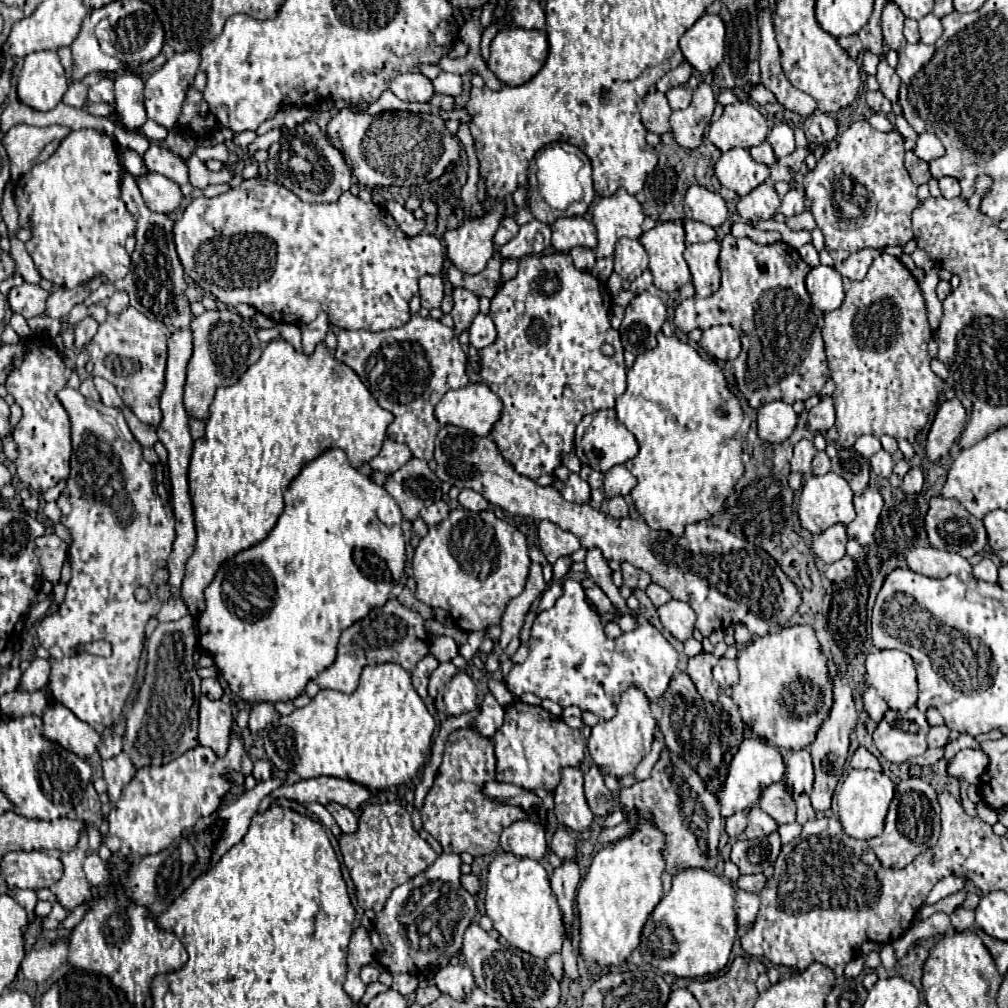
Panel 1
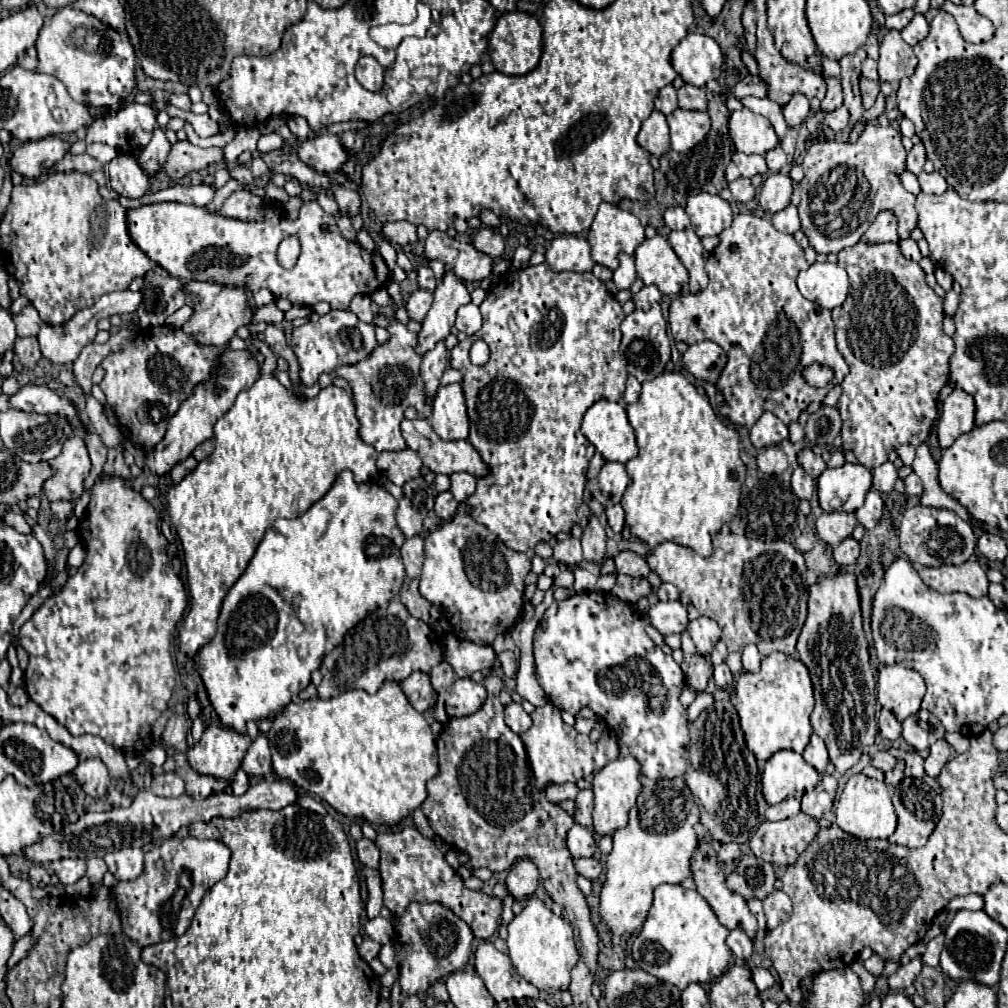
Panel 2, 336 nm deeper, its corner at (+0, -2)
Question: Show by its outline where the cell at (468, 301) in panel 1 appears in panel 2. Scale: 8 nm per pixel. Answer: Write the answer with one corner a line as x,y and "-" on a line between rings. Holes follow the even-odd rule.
439,342
431,352
427,352
423,356
423,364
421,364
421,376
425,382
427,404
431,404
431,400
435,398
445,368
447,368
447,348
443,342

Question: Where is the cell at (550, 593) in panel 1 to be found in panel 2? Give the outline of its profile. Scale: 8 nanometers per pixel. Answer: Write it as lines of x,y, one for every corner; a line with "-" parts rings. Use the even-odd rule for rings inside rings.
625,574
617,576
617,584
611,590
615,596
619,596
625,602
635,604
639,598
649,598
653,594
651,584
647,578
631,578

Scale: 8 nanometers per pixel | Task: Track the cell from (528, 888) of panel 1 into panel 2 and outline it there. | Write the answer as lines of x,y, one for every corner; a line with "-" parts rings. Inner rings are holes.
537,896
525,900
523,912
509,924
509,956
515,970
545,994
567,990
571,982
571,968
577,964
579,954
573,942
573,928
561,916
555,916

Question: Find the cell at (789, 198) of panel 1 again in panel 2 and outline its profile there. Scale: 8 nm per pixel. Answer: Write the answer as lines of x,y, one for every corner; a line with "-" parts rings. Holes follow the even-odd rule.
789,204
785,210
775,212
773,214
773,226
781,232
787,234
795,234
799,230
799,216
797,216
797,208
793,204

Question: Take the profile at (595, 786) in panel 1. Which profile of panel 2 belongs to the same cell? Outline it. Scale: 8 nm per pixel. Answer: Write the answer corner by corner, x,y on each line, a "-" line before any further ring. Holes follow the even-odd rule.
581,790
577,796
577,810
575,810
575,822
591,830
591,812
593,812
593,790

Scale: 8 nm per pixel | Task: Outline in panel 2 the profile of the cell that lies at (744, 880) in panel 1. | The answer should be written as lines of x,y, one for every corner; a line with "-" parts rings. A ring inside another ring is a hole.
775,890
763,900
767,922
785,922
791,916
791,900
785,892

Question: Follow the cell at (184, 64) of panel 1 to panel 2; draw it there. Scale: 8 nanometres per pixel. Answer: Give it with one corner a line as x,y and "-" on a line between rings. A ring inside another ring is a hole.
155,128
151,142
143,148
143,152
139,154
139,166
143,168
143,172
147,172
147,176
155,176
163,170
163,164
169,156
171,144
165,138
163,128

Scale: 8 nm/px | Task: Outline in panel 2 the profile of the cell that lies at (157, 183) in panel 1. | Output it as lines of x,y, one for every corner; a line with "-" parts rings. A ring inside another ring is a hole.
121,154
103,166
107,188
125,198
141,198
149,190
149,176
141,172
133,156

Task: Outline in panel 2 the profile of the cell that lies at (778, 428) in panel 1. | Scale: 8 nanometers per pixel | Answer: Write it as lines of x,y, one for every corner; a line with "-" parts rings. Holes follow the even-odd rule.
765,412
749,430
749,438
751,444
759,450
759,448
767,448
767,446
775,446
779,442
783,442
789,436
787,426
771,412

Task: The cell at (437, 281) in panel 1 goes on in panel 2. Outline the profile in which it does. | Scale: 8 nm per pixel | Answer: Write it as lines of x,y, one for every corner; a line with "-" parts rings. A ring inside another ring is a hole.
415,290
415,292
409,296
405,308
407,308
407,314
409,314
411,320
421,322
421,320
427,316
431,304
433,304
433,294
431,294
429,290

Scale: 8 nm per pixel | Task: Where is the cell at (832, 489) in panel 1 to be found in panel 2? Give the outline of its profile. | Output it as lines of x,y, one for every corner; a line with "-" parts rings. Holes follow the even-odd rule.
845,462
839,468
825,468
817,480
817,496
823,512
855,512
863,506
873,474
863,464

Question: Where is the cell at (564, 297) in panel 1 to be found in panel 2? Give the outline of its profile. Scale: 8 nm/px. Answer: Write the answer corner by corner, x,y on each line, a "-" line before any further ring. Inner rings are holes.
545,262
539,266
529,266
529,268
523,268
523,270
517,270
517,272
511,272
507,276
499,278
499,282
489,290
489,294
483,300
483,304
479,306
479,310
483,314
481,330
475,336
471,336
471,340
459,342
451,350
451,360
449,360
451,368
455,368
463,374
463,394
465,394
467,414
469,414
469,438
467,440
473,444
473,448
479,452
481,460
487,464
487,474
477,478
477,490
475,490
475,494
471,494
465,500
465,508
475,522
487,526
489,532
497,534
505,542
505,546
509,546
517,552
525,552
527,548
535,548
539,542
549,542
559,532
571,532
573,524
577,522
577,508
583,502
587,464
589,464
589,458
593,458
593,454
595,454
595,446
581,432
581,418
587,412
587,408
601,398
617,400
617,402
623,398
627,368
625,368
625,360
619,354
619,340
621,340
619,324
623,322
625,314
623,314
623,308
617,302
617,298
611,292
607,292
605,284
599,278
595,278
591,272
583,272
583,274
553,272
-
475,340
485,340
491,350
491,358
485,366
471,364
469,351

